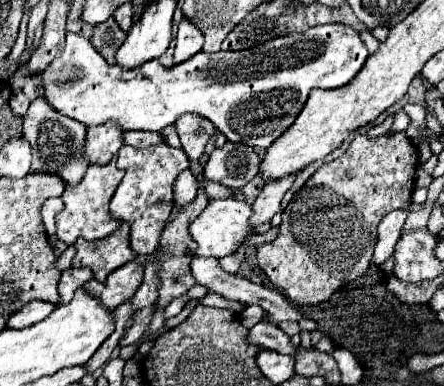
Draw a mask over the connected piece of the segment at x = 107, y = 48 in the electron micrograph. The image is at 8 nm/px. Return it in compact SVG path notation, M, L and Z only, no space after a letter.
M111 17L105 23L99 23L95 27L95 33L91 37L91 43L105 57L105 61L109 65L115 65L115 53L123 45L125 37L127 37L125 31L121 31L119 25L115 23L115 19Z

